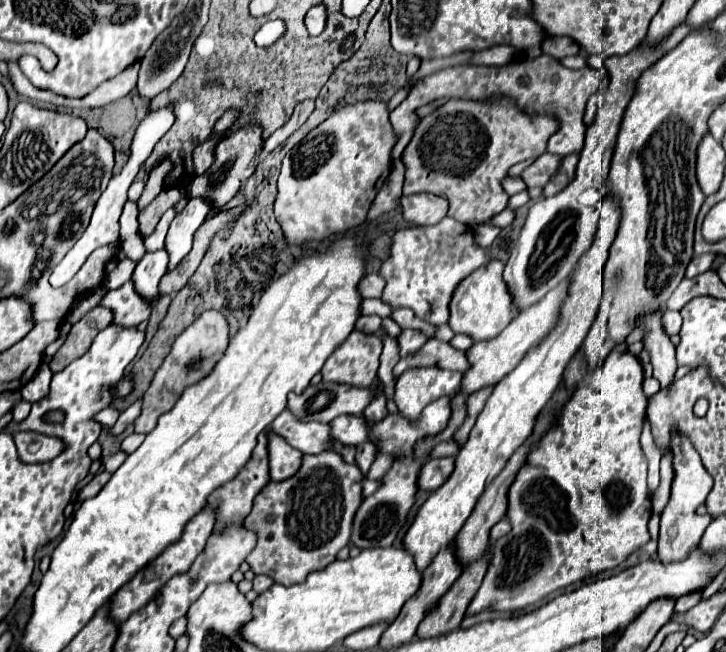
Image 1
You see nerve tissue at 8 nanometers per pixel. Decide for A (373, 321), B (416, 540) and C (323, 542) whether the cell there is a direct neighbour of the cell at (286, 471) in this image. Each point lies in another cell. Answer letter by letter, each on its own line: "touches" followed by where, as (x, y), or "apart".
A: apart
B: apart
C: touches (292, 475)

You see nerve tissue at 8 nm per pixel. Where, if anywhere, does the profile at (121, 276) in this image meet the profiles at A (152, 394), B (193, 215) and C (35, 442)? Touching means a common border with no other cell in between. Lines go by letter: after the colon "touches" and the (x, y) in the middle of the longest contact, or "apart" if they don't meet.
A: apart
B: apart
C: apart

